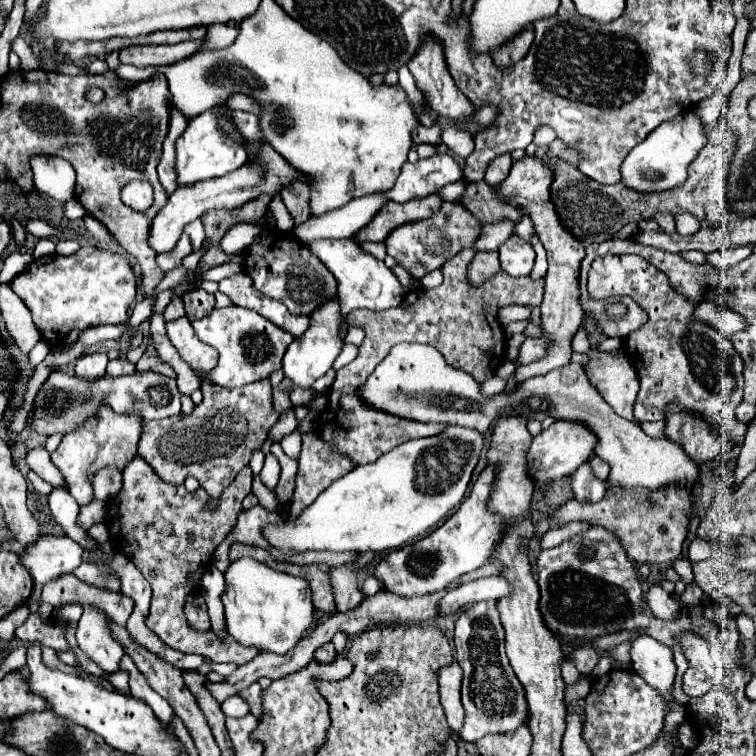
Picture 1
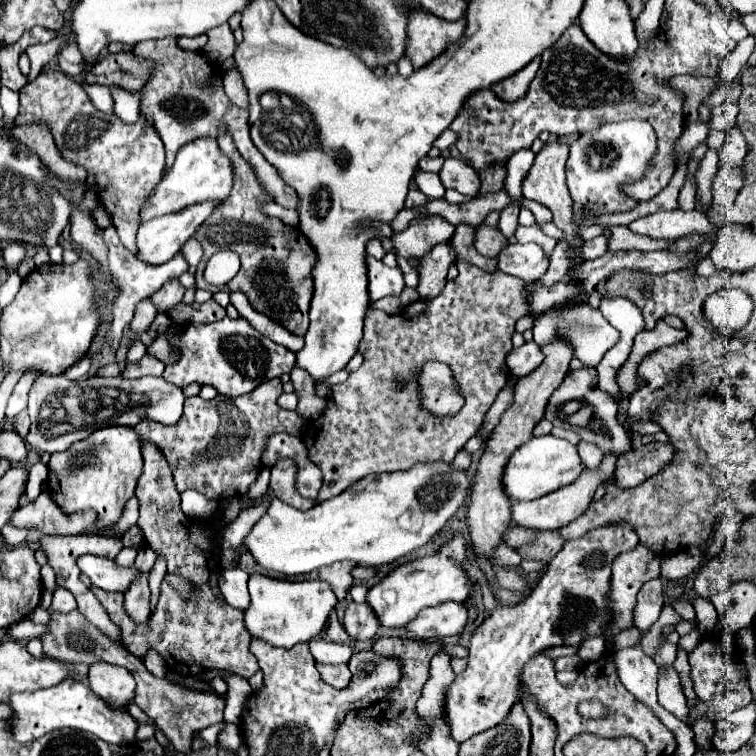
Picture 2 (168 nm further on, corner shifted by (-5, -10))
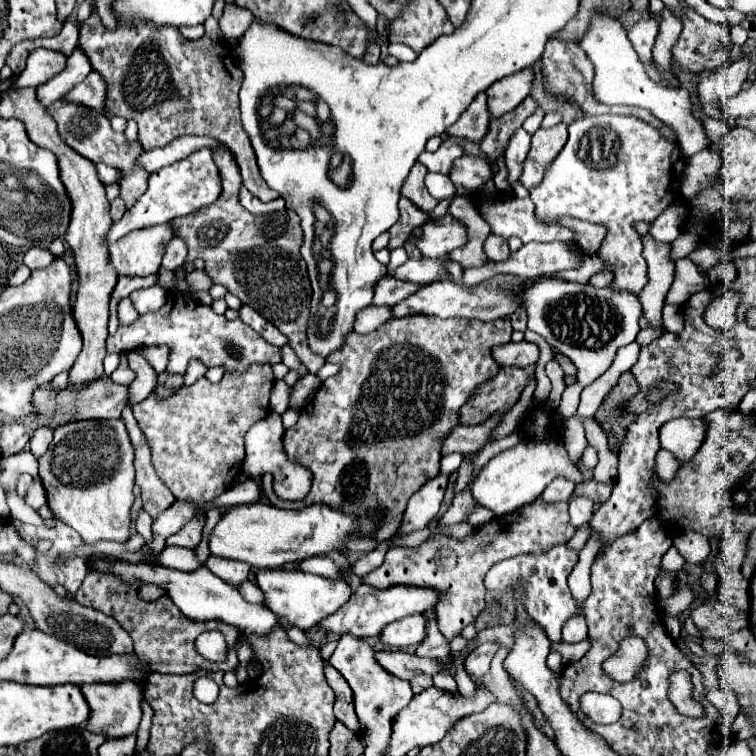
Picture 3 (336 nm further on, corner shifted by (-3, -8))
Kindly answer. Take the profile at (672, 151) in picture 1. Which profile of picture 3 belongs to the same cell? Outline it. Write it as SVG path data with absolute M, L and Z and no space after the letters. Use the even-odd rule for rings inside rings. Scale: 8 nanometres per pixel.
M743 56L739 62L733 62L725 70L725 96L735 96L741 90L741 84L747 80L747 68L749 60Z

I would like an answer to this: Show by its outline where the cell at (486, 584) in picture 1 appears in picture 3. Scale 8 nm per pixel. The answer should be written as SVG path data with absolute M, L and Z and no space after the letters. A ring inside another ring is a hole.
M413 614L407 618L401 618L397 622L391 622L383 628L381 640L391 648L405 648L419 644L427 634L427 616L425 614Z

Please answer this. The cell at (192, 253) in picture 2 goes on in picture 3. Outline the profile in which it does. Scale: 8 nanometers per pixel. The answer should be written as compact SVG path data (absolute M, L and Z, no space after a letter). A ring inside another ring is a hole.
M173 238L167 244L165 256L163 256L163 268L177 270L187 260L187 244L181 238Z

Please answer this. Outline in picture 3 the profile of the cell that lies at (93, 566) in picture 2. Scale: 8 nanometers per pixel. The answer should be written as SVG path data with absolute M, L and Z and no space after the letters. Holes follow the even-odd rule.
M213 507L207 512L207 522L202 531L202 539L195 548L196 555L204 555L202 557L201 568L193 570L193 572L181 572L181 570L173 570L173 568L163 568L163 566L151 566L151 564L131 564L131 562L119 562L119 560L111 560L111 558L91 558L91 566L93 570L101 572L101 574L113 574L119 580L123 580L125 584L133 584L133 586L143 586L143 584L157 584L165 590L165 594L171 598L171 602L191 620L223 620L229 622L233 626L237 626L241 632L249 634L267 634L277 622L275 616L271 614L271 610L259 606L259 604L247 604L241 594L235 592L235 588L227 582L223 582L221 578L217 578L209 568L205 565L206 560L210 556L208 548L209 535L220 520L222 511L218 507Z

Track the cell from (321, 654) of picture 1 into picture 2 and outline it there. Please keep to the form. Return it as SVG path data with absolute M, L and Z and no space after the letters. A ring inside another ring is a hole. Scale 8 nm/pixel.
M317 664L317 670L319 670L321 678L323 678L327 684L331 684L333 688L345 688L345 686L349 686L351 672L349 672L347 664L339 664L339 666Z

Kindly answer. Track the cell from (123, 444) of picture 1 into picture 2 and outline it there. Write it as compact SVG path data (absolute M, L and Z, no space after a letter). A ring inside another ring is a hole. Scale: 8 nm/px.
M129 426L101 428L89 438L73 444L73 448L51 454L47 468L47 492L53 502L57 502L65 514L83 510L97 512L97 526L93 532L107 532L117 524L127 500L135 494L135 486L143 468L139 436Z

